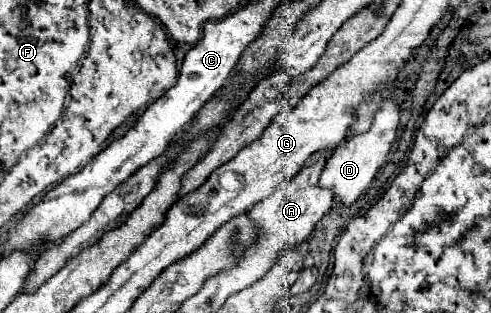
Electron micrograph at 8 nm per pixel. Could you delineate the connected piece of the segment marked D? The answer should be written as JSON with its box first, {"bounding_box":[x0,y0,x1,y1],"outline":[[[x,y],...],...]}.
{"bounding_box":[321,99,399,205],"outline":[[[385,99],[381,107],[377,109],[373,123],[369,131],[365,133],[355,133],[353,137],[347,137],[343,145],[339,145],[333,151],[333,157],[329,157],[327,167],[321,175],[321,187],[329,187],[335,193],[335,203],[341,205],[351,205],[357,201],[357,197],[369,187],[381,165],[387,161],[387,153],[397,137],[397,127],[399,127],[399,105],[393,99]]]}

